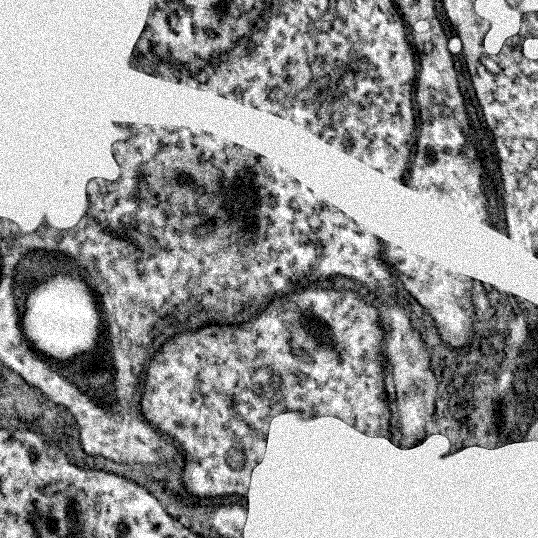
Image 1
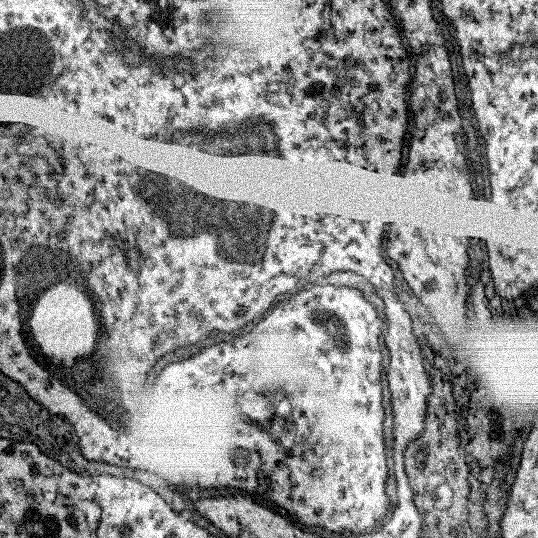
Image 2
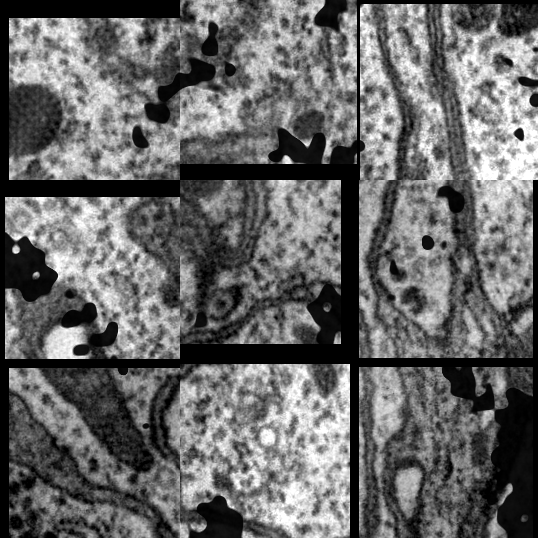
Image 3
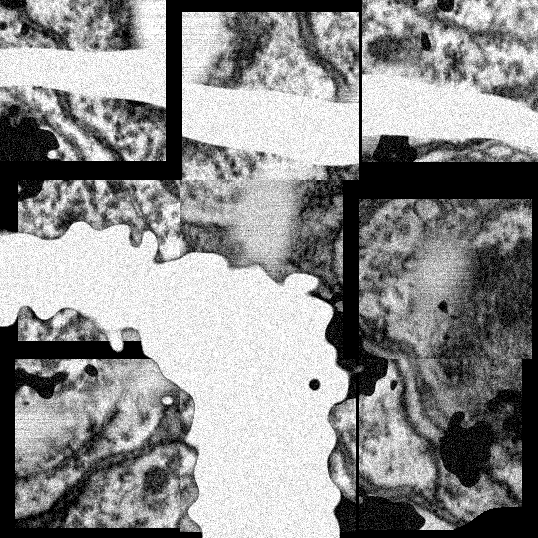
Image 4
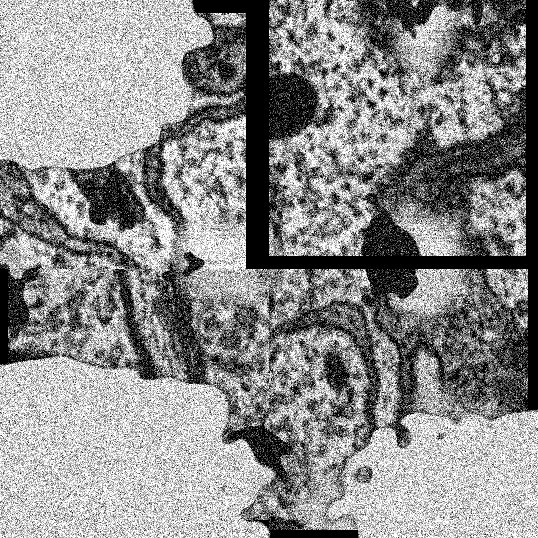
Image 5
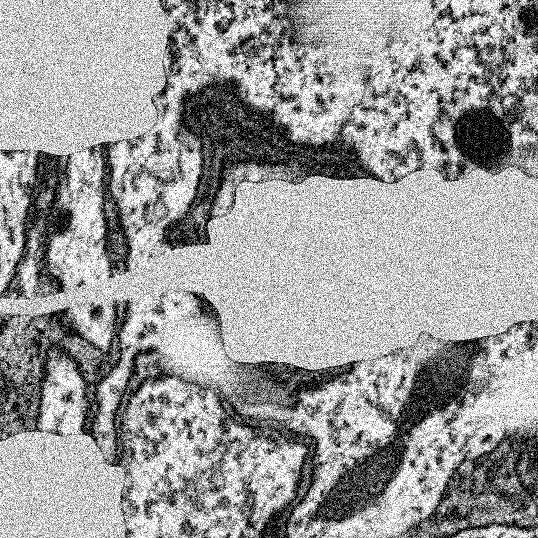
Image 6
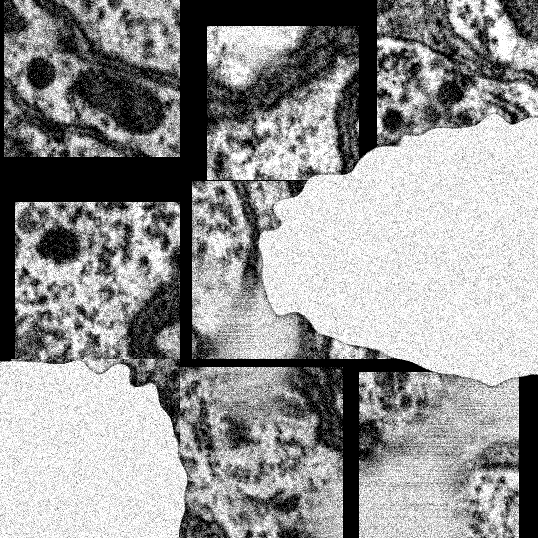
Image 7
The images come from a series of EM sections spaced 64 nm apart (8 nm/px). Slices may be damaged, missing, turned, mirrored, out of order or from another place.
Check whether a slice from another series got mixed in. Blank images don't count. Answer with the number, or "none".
4

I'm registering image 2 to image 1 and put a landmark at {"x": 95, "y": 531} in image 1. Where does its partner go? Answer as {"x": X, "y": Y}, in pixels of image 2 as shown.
{"x": 96, "y": 536}

